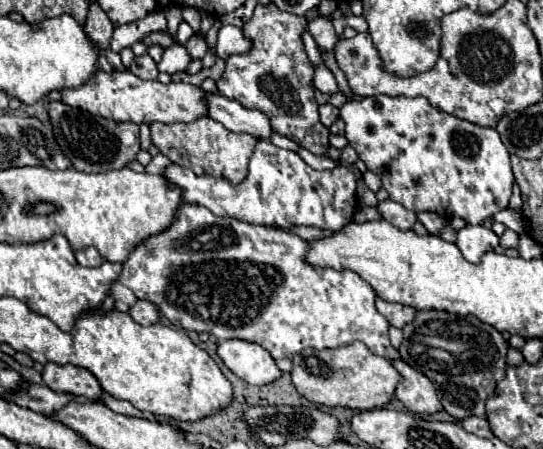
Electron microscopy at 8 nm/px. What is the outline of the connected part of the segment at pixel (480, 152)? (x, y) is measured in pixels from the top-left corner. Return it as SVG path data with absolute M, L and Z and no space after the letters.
M379 94L373 98L351 100L343 104L339 116L345 120L345 138L349 140L349 146L359 154L365 166L381 178L389 198L403 204L407 210L415 214L435 212L443 218L459 216L467 224L483 224L483 220L507 208L513 188L513 172L509 152L505 150L505 144L495 128L483 128L445 114L421 96L391 98Z

